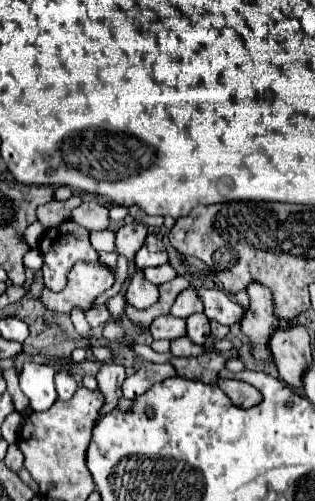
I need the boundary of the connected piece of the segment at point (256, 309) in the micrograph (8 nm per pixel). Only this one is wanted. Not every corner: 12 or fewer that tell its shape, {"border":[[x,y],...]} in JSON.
{"border":[[246,286],[250,306],[240,330],[252,340],[254,354],[270,358],[268,338],[286,320],[272,314],[266,286]]}

